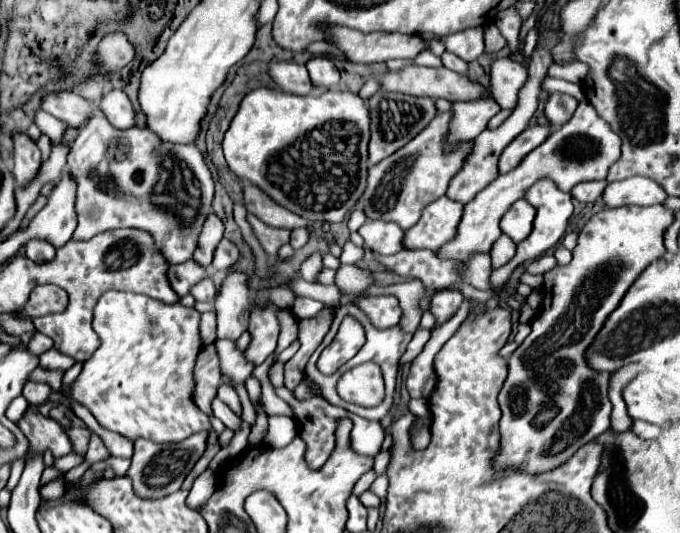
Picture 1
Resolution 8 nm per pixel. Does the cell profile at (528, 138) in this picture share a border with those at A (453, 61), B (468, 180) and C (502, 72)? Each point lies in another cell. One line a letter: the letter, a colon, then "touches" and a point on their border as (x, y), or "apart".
A: apart
B: touches (505, 147)
C: apart

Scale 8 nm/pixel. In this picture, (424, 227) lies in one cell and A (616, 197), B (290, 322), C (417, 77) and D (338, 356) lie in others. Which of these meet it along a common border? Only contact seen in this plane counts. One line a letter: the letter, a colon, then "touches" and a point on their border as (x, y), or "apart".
A: apart
B: apart
C: apart
D: apart

